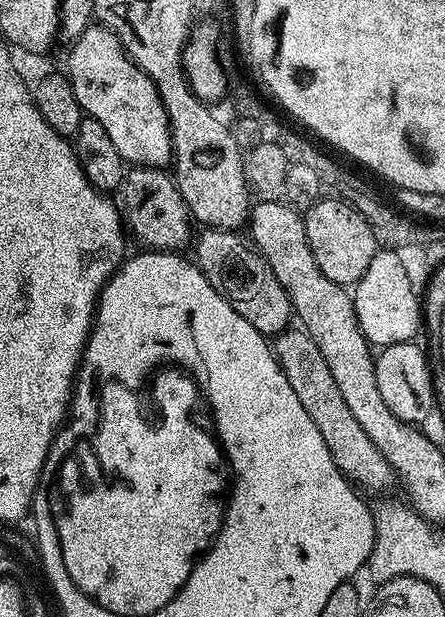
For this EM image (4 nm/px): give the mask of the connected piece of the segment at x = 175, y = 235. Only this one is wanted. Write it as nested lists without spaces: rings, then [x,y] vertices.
[[[132,165],[125,174],[125,185],[122,187],[123,202],[121,198],[121,210],[125,215],[126,225],[129,227],[130,233],[137,237],[143,238],[143,246],[153,250],[170,250],[172,252],[182,251],[183,245],[190,243],[193,238],[193,230],[191,234],[191,226],[193,227],[193,219],[191,210],[185,204],[185,200],[181,196],[179,186],[175,183],[174,177],[166,169],[157,166],[137,166]]]

